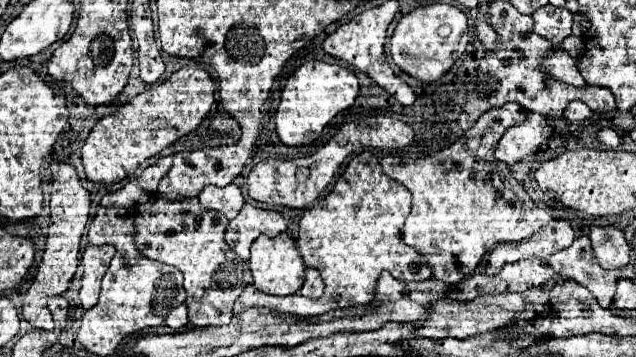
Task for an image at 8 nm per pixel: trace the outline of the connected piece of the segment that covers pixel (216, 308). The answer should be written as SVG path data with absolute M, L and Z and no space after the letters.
M157 196L149 212L135 216L135 242L141 254L171 264L183 272L183 286L187 292L185 304L189 308L189 322L193 326L227 324L233 316L231 310L243 286L253 282L247 262L237 258L225 242L227 224L229 220L217 210L201 208L197 198L167 200Z

